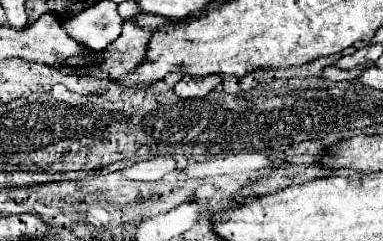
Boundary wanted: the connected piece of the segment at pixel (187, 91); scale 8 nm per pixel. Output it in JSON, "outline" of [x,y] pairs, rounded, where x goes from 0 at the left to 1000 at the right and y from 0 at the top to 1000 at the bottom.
{"outline":[[[551,307],[540,324],[473,324],[462,349],[457,349],[457,390],[473,398],[473,407],[530,407],[540,398],[567,349],[577,340],[577,315],[567,307]]]}

